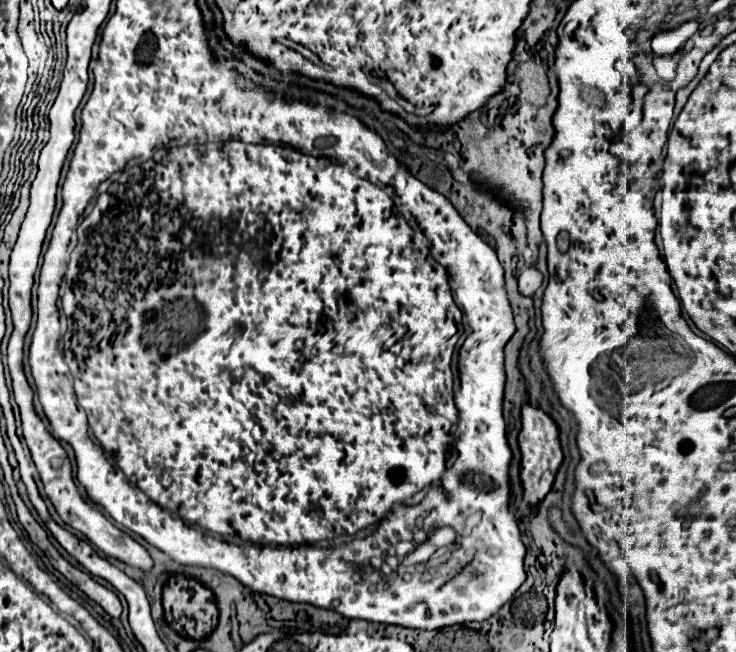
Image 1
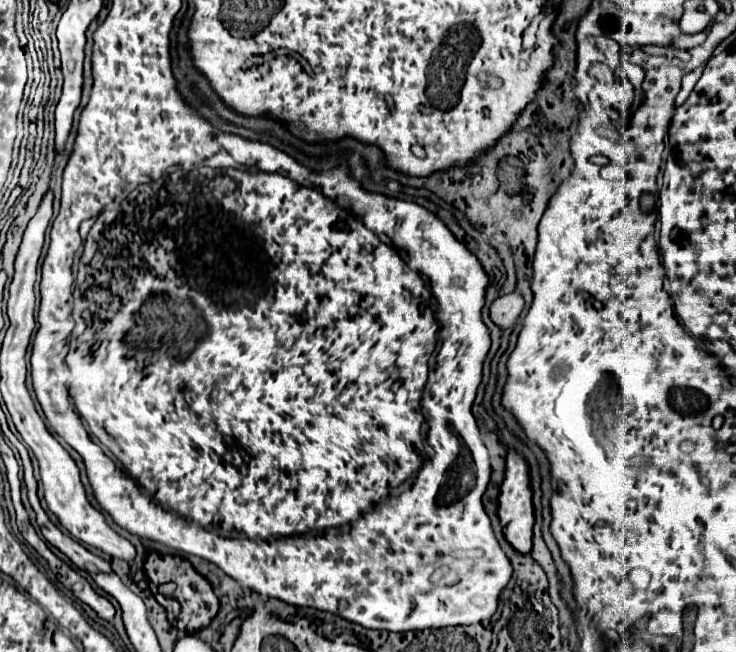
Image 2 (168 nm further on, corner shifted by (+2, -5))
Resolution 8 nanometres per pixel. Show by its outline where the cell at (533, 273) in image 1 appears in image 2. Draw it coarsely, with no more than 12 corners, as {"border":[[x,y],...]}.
{"border":[[518,292],[490,304],[490,320],[512,328],[524,308]]}

